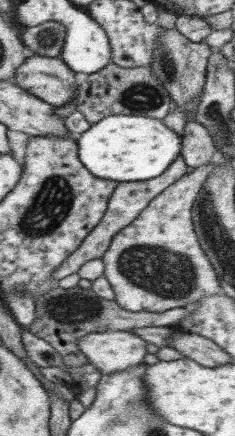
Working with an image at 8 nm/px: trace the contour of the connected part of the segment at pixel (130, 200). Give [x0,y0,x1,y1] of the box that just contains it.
[52,153,186,283]

